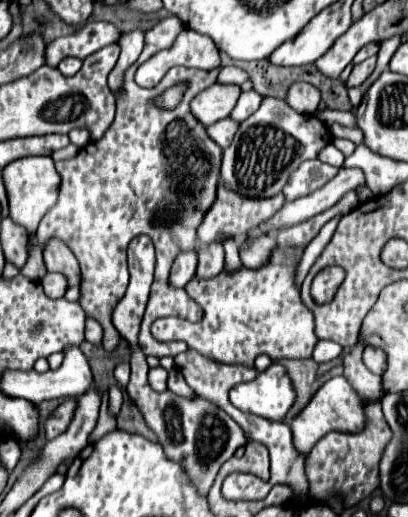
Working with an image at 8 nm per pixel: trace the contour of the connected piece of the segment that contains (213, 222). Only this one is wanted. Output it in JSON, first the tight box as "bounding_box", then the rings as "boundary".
{"bounding_box":[198,182,286,246],"boundary":[[[220,182],[218,186],[218,196],[216,196],[216,202],[212,204],[212,208],[208,210],[208,214],[204,216],[200,228],[198,228],[198,244],[200,246],[210,246],[212,242],[218,242],[218,244],[224,244],[226,238],[240,238],[240,236],[246,236],[250,230],[258,228],[258,224],[270,220],[270,216],[274,216],[282,206],[286,204],[284,200],[284,194],[278,194],[274,198],[244,198],[244,196],[238,196],[230,190],[226,190]]]}

